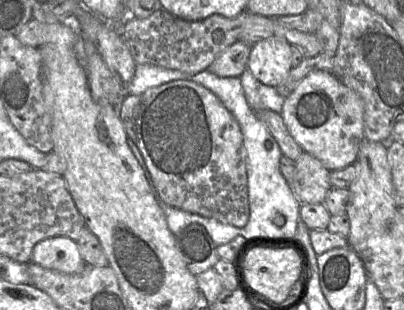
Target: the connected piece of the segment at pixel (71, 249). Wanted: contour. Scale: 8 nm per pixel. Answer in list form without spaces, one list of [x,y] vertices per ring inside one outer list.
[[[51,237],[38,242],[33,247],[31,262],[63,274],[79,274],[86,267],[76,242],[66,237]]]

